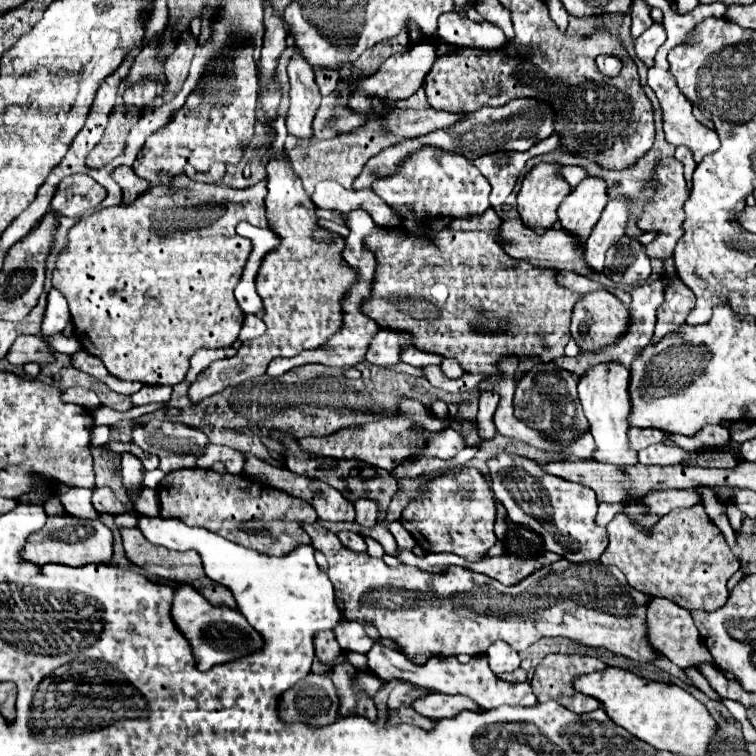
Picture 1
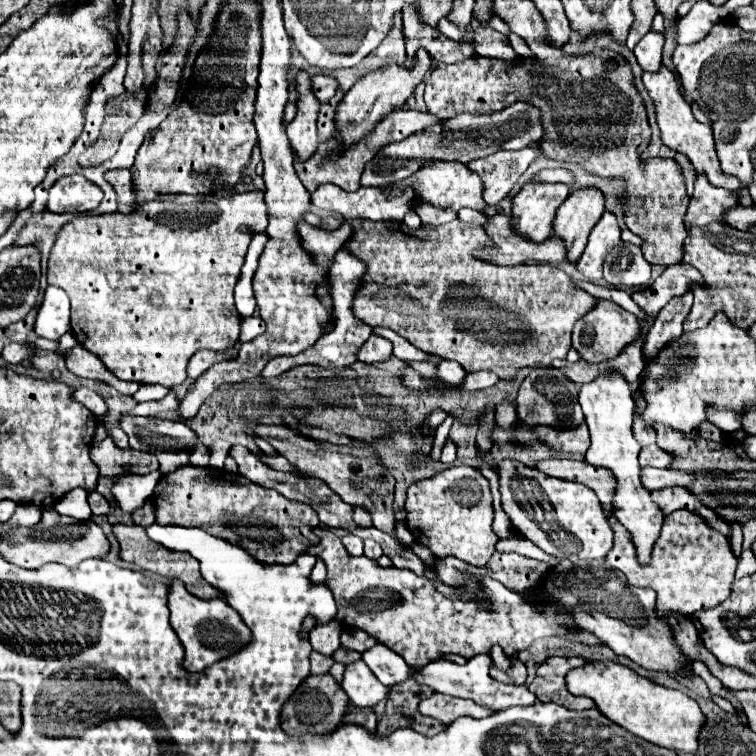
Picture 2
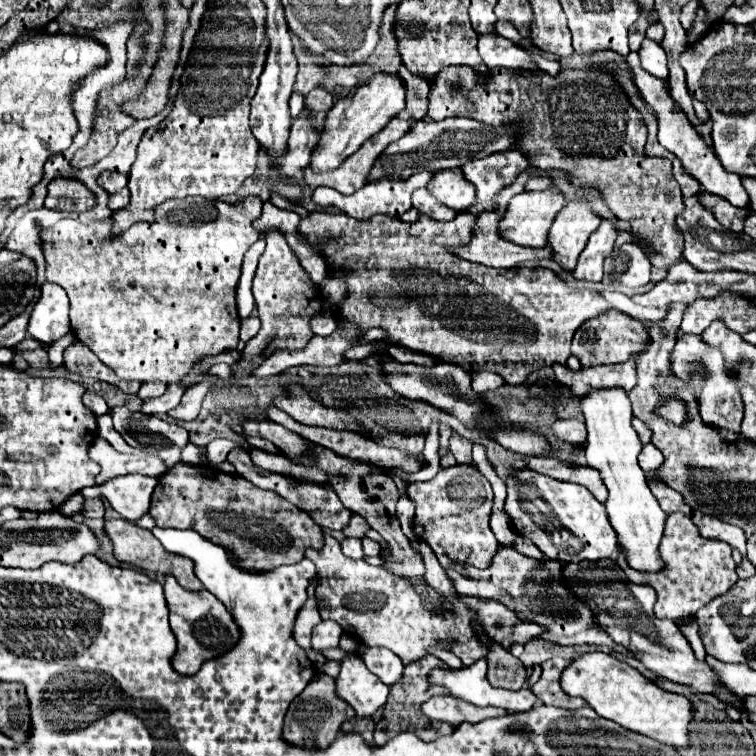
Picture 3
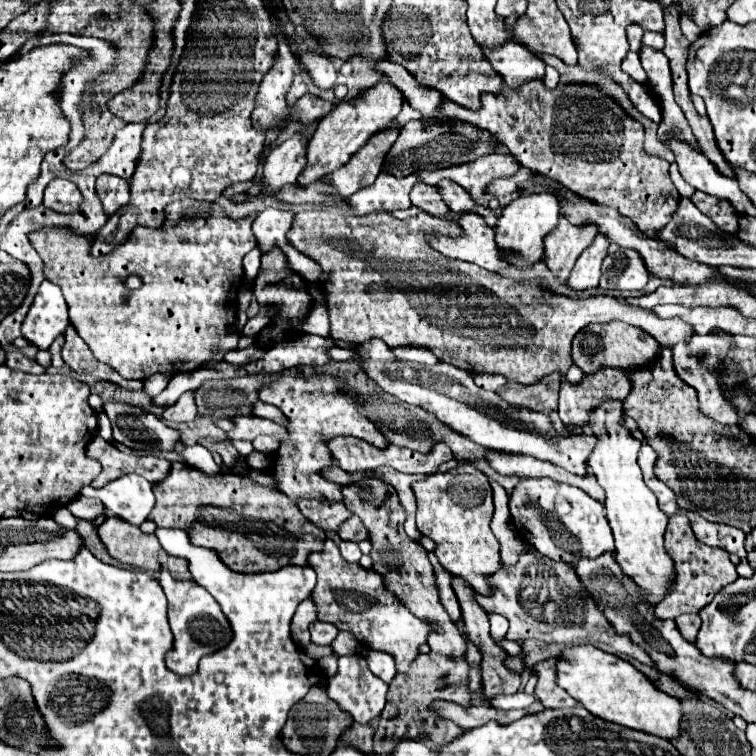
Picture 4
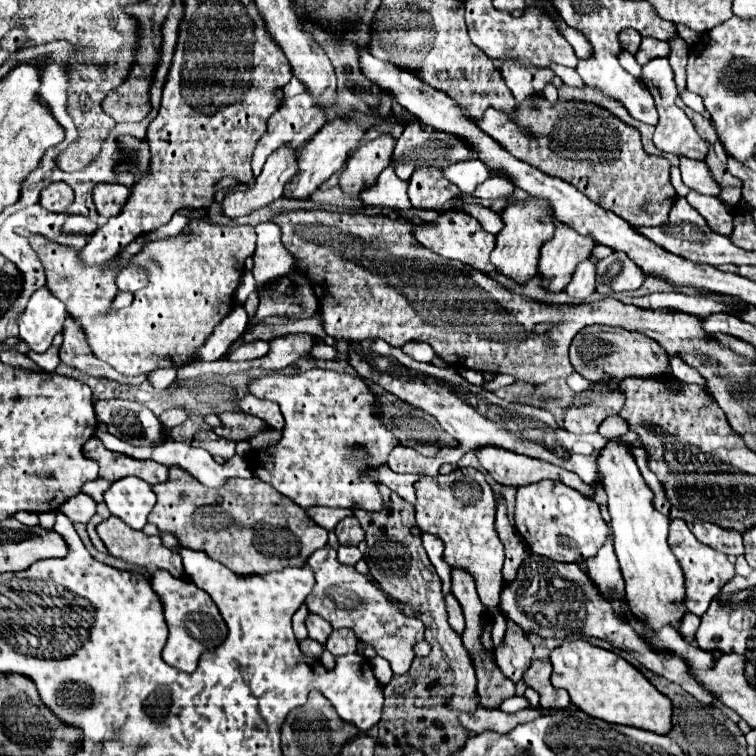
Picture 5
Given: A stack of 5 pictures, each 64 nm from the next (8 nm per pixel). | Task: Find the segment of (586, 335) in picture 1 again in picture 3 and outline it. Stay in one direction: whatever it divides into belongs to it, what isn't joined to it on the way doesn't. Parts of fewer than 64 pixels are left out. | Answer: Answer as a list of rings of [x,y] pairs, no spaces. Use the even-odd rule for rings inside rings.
[[[609,310],[604,312],[604,316],[596,316],[584,322],[576,330],[572,339],[572,354],[580,360],[584,368],[598,364],[618,364],[626,362],[630,356],[638,356],[640,352],[644,352],[648,340],[648,332],[638,320],[620,311]]]

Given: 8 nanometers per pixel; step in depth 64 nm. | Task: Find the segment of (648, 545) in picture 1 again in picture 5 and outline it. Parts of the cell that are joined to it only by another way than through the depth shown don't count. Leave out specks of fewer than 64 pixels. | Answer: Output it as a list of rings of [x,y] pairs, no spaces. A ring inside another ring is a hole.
[[[680,518],[670,520],[670,532],[668,532],[668,544],[670,550],[676,554],[682,570],[684,570],[684,588],[686,588],[686,598],[684,598],[684,606],[688,612],[702,616],[706,612],[706,608],[710,606],[710,602],[714,600],[714,596],[722,590],[722,586],[730,580],[730,576],[734,576],[734,564],[728,562],[728,558],[720,552],[716,552],[714,548],[708,548],[706,544],[698,542],[694,538],[694,534],[690,532],[688,524]]]

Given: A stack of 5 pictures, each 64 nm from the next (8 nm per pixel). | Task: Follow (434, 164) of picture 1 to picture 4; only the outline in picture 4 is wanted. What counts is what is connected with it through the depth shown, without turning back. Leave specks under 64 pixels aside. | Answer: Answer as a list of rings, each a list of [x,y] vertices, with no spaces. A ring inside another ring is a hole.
[[[440,180],[436,184],[436,190],[440,192],[442,200],[450,206],[450,210],[454,214],[460,214],[460,212],[473,212],[484,216],[486,224],[491,228],[497,226],[498,218],[489,209],[477,204],[472,200],[472,196],[468,196],[468,192],[464,192],[464,188],[460,188],[458,184],[452,184],[452,180]]]

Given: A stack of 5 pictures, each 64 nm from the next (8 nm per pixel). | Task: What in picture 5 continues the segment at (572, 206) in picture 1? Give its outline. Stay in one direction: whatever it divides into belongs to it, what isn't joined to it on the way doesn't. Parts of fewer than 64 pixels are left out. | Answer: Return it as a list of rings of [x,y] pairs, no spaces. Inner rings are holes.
[[[560,224],[552,240],[542,246],[538,272],[544,278],[544,286],[554,292],[564,290],[572,278],[574,268],[578,262],[590,256],[594,244],[596,242],[592,236],[580,236],[572,232],[572,228],[566,228],[566,224]]]

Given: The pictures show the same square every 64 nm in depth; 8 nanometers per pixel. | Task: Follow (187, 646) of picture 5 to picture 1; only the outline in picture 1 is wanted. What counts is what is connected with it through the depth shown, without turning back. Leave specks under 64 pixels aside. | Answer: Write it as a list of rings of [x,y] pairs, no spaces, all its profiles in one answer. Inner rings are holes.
[[[182,586],[176,590],[172,618],[184,632],[184,636],[188,636],[200,670],[210,670],[212,666],[252,656],[264,648],[262,634],[256,632],[240,612],[210,604],[208,600],[204,600],[204,596],[200,596],[200,592],[194,592],[192,586]]]

